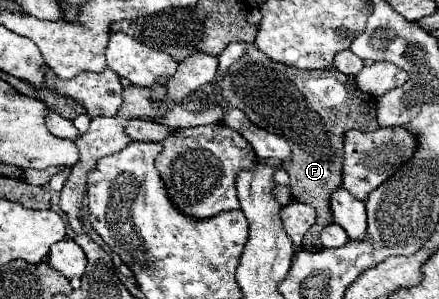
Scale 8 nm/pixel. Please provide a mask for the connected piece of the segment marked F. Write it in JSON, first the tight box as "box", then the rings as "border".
{"box":[221,48,379,252],"border":[[[257,48],[247,52],[229,68],[221,82],[221,94],[231,106],[243,110],[263,130],[277,136],[283,134],[291,144],[293,158],[283,164],[291,178],[291,194],[297,202],[311,204],[317,212],[317,224],[305,234],[301,246],[309,252],[321,250],[321,230],[333,222],[331,192],[341,186],[343,136],[347,130],[379,128],[375,118],[375,98],[361,92],[355,78],[339,72],[335,66],[323,70],[299,70],[273,62]]]}

